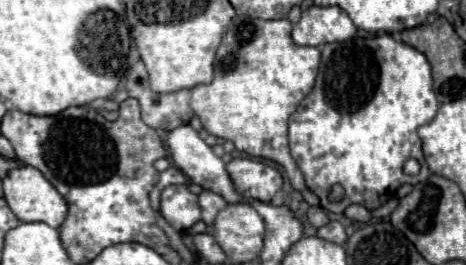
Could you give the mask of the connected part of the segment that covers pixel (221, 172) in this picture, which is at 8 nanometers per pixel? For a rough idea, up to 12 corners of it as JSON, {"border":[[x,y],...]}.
{"border":[[190,125],[168,131],[166,147],[192,183],[228,203],[244,201],[224,161]]}

